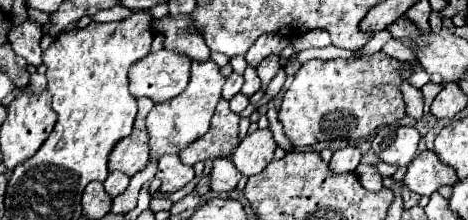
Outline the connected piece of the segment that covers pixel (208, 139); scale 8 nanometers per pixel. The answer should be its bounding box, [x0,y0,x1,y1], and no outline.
[179,99,239,165]

